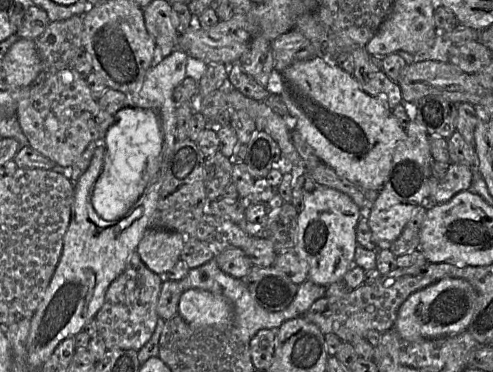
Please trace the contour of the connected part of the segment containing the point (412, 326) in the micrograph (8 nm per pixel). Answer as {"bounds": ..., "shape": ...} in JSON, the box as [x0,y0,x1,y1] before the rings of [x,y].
{"bounds":[394,278,477,340],"shape":[[[442,278],[412,293],[400,306],[394,329],[405,340],[438,338],[465,331],[475,309],[477,294],[473,286],[461,278]]]}

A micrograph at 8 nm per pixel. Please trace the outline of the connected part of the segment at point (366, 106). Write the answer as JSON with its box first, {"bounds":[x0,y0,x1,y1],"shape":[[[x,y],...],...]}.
{"bounds":[277,56,406,191],"shape":[[[315,56],[311,59],[300,60],[285,68],[277,77],[277,92],[287,107],[289,120],[291,122],[291,131],[292,129],[296,129],[314,149],[323,163],[331,167],[339,176],[344,177],[350,182],[363,188],[380,191],[390,174],[395,150],[406,139],[406,130],[399,125],[397,119],[392,114],[392,110],[389,109],[383,99],[364,92],[352,74],[343,71],[334,63],[334,60],[330,60],[323,56]]]}

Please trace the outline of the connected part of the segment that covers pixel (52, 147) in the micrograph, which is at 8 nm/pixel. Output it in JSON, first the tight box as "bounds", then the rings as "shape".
{"bounds":[16,68,114,170],"shape":[[[72,68],[55,73],[41,71],[38,80],[28,89],[28,96],[16,106],[16,117],[28,146],[49,158],[60,170],[69,170],[92,142],[101,143],[114,123],[92,98],[86,78]]]}

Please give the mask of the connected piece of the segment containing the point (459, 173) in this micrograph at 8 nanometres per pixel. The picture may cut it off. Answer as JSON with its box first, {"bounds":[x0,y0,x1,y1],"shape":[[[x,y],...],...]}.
{"bounds":[431,163,472,203],"shape":[[[450,163],[445,176],[440,181],[435,182],[432,175],[431,203],[444,203],[461,191],[471,190],[472,180],[471,167]]]}

